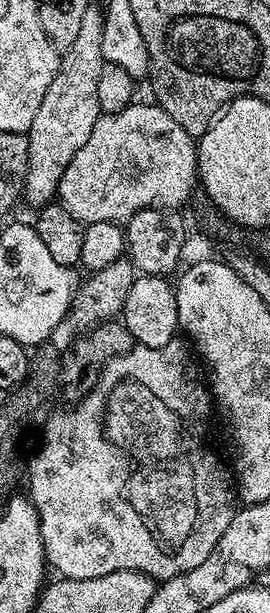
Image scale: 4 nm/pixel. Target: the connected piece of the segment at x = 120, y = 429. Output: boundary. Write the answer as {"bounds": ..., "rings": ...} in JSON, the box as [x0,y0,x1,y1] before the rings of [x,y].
{"bounds":[25,341,237,580],"rings":[[[182,341],[170,342],[163,348],[149,348],[137,344],[129,352],[109,360],[101,372],[98,384],[82,400],[67,408],[71,410],[57,411],[48,420],[47,427],[43,430],[43,443],[40,444],[31,467],[28,470],[26,467],[25,482],[27,478],[27,486],[31,489],[29,491],[31,503],[39,513],[43,553],[50,569],[52,566],[56,570],[56,575],[73,580],[93,580],[97,576],[109,576],[109,572],[132,570],[147,574],[156,580],[166,580],[197,568],[197,564],[203,563],[211,555],[213,548],[217,548],[217,540],[221,540],[225,528],[229,528],[229,520],[233,520],[237,509],[237,494],[233,489],[228,467],[226,470],[222,460],[207,447],[207,433],[211,430],[213,398],[204,379],[203,382],[199,379],[200,367],[193,354],[191,359],[191,354],[187,351],[188,343]]]}

